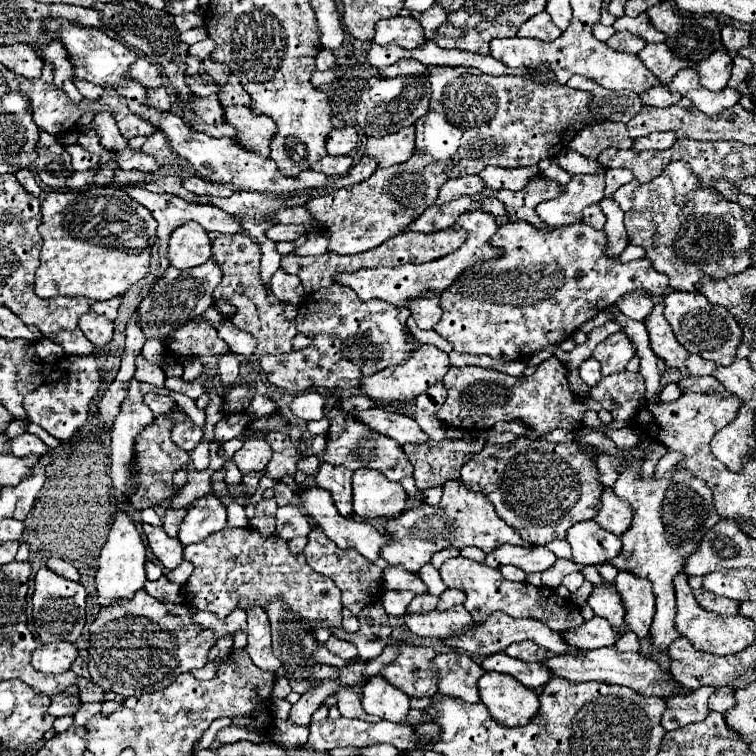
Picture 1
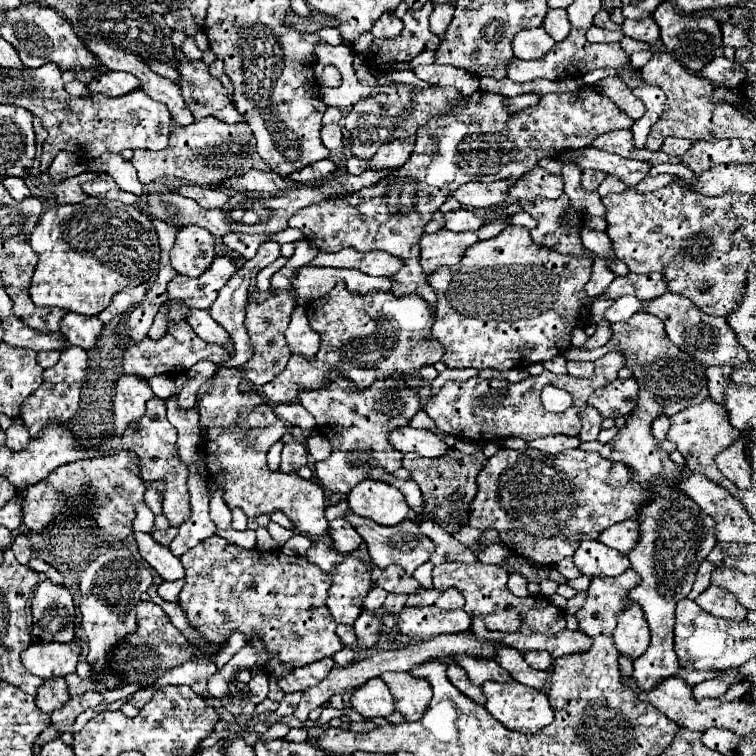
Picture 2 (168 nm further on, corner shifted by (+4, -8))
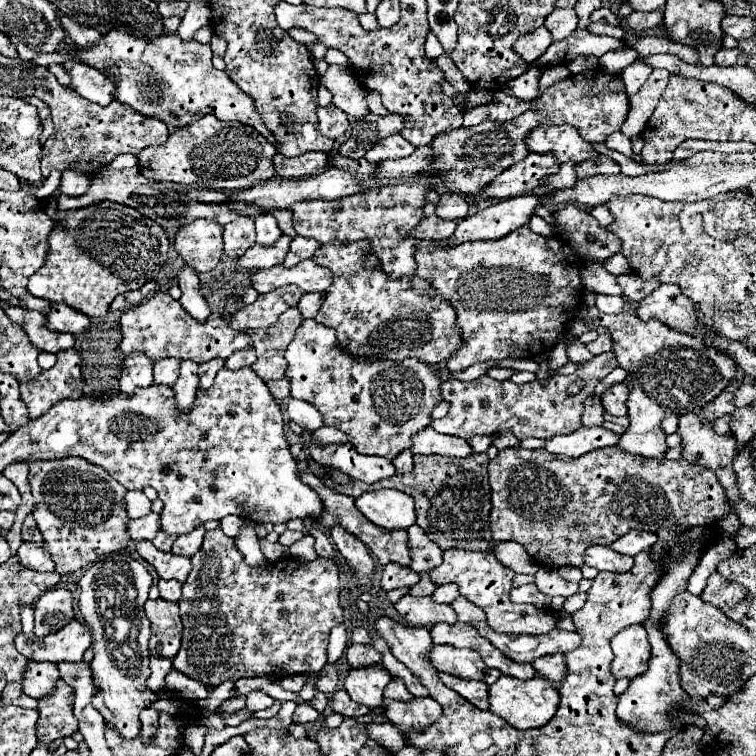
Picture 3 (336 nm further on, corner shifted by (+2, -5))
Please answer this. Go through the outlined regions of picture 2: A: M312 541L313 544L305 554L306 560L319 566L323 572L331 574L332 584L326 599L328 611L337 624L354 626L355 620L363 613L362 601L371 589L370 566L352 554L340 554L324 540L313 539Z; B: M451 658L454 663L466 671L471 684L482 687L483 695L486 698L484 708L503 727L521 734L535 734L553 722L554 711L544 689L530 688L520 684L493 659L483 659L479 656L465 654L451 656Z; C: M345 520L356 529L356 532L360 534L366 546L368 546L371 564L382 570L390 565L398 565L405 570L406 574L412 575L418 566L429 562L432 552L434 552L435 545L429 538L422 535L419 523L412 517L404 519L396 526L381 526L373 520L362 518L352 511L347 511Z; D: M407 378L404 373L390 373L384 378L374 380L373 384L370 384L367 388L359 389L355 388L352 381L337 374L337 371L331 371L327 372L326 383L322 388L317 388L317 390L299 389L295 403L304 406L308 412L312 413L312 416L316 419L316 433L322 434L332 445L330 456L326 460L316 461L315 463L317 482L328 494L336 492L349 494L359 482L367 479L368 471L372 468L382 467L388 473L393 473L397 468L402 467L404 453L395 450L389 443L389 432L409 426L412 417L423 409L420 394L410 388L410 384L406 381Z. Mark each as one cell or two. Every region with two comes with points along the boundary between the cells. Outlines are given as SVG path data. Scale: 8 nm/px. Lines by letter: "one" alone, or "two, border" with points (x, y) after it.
A: one
B: two, border (512, 679), (501, 682), (488, 680), (480, 686)
C: one
D: one

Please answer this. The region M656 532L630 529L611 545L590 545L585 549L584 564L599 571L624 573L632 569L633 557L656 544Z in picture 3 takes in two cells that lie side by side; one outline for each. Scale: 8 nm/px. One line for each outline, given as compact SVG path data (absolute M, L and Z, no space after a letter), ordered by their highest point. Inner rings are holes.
M630 529L630 531L622 535L622 537L617 538L616 541L609 546L613 551L617 551L617 553L633 558L635 555L638 555L640 551L652 548L652 545L656 544L656 540L656 532Z
M590 545L585 549L584 564L599 571L624 573L632 569L634 559L617 553L607 545Z

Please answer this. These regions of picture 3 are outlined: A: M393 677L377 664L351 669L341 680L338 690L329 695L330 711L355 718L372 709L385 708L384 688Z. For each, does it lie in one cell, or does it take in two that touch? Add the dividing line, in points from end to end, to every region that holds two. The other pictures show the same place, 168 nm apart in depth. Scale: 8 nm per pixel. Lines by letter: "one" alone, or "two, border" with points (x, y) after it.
A: two, border (340, 686), (354, 701), (364, 704), (371, 709)

